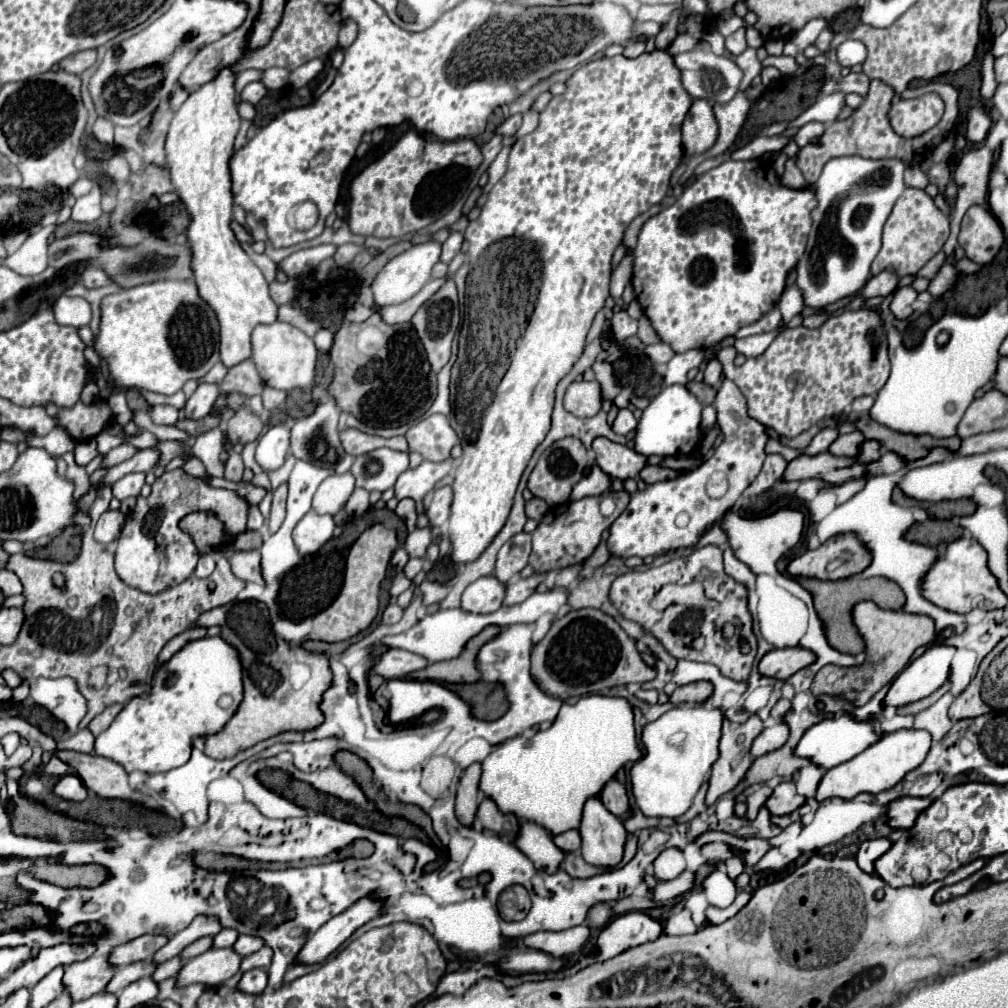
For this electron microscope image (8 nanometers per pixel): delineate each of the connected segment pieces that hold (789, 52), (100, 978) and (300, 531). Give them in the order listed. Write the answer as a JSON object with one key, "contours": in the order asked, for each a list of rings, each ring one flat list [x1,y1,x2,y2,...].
{"contours":[[[814,18,814,20,810,20,802,30,798,30,796,32,796,36,784,46,784,54,786,56,796,56,798,52,802,52,806,46,810,46,810,44,814,44,816,42,816,38,818,38,818,34,826,28,826,18]],[[90,956,82,962,74,962,66,968,64,986,72,994,72,1000,84,1000,106,988,114,976,116,966,110,964,108,956]],[[310,510,294,528,294,544,302,556,314,554,324,542,332,538,334,520]]]}

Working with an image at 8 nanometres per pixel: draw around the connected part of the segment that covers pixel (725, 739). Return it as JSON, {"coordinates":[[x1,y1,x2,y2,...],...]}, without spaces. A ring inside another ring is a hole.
{"coordinates":[[758,714,750,716,744,724,732,726,724,720,720,738,720,756,712,764,710,786,706,794,706,804,714,804,718,796,730,792,746,774,752,764,750,746,752,740,762,732,764,724]]}

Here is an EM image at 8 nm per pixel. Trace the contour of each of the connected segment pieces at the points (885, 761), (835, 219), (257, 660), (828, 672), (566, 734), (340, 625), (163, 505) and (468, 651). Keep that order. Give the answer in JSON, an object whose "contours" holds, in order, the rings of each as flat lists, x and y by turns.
{"contours":[[[896,730,896,732,884,734,882,740,868,746,864,752,860,752,860,756,854,756,852,760,838,764,836,768,830,768,818,786,816,800,822,802,834,796,850,800,862,792,880,794,896,786,910,770,918,768,924,762,930,750,930,742,932,742,932,736,928,736,928,732,924,730]],[[842,156,832,158,824,166,820,178,814,184,818,208,812,212,812,232,808,236,808,246,804,256,800,258,796,266,796,284,804,292,806,306,818,310,826,308,828,304,834,304,836,300,858,294,866,280,870,278,870,264,876,258,880,250,880,238,882,238,882,226,888,220,896,200,904,192,904,168,906,164,902,160,868,160,860,156]],[[232,604,222,606,222,608,214,608,204,612,194,626,202,626,202,628,210,628,210,626,220,626,222,632,220,636,232,644,238,650,240,662,242,662,242,682,244,682,244,700,240,702,240,708,234,712,234,716,228,720,228,724,212,734,212,736,204,736,204,752,210,758,222,760,222,758,230,758,236,752,254,746,260,740,266,740,270,736,276,736,280,732,286,730,312,730,318,724,322,724,324,716,318,708,320,700,322,700,322,692,330,686,332,674,328,668,328,658,320,656,318,666,312,668,312,676,308,678,306,686,302,686,300,690,294,690,290,684,290,664,296,660,296,652,302,652,302,648,290,648,286,642,282,646,276,646,274,652,268,654,256,654,252,652,244,642,232,642,234,636,230,632,230,628,226,626,226,612]],[[870,600,858,602,852,608,852,622,858,628,860,636,866,644,866,662,856,668,840,668,834,664,826,664,814,676,812,694,830,694,830,696,844,696,852,700,856,706,866,704,884,684,888,684,910,660,916,646,926,646,934,642,934,620,930,616,908,614,902,610,884,610]],[[600,694,582,696,574,706,562,704,560,714,558,714,558,718,552,722,552,726,550,726,548,730,536,732,536,734,530,738,530,742,526,742,524,736,516,736,516,738,510,738,510,740,506,740,506,742,498,744,496,750,490,752,490,754,482,760,482,780,480,780,480,790,482,790,488,798,492,798,492,800,498,804,498,808,500,808,502,812,516,814,516,816,522,818,522,820,536,822,536,824,540,824,542,828,546,828,550,834,560,834,560,832,578,828,578,826,580,826,580,818,582,818,582,806,584,806,584,802,586,802,588,798,592,798,592,796,598,796,600,790,602,790,602,786,604,786,608,780,612,780,614,774,616,774,624,764,636,762,640,756,642,756,642,752,640,752,640,748,638,748,638,744,636,744,634,714,632,714,632,706,628,704,628,700,626,700,626,698,614,698,614,696,600,696]],[[374,524,360,534,360,538,352,544,352,548,348,552,344,584,342,584,336,600,328,608,324,608,316,616,312,616,312,628,316,628,316,632,308,634,308,638,324,640,324,642,340,642,350,636,356,636,358,632,366,630,372,624,372,620,376,618,376,612,378,612,380,582,386,576,386,568,388,568,388,562,396,550,396,546,398,546,396,532,388,530,382,524]],[[182,468,168,470,160,478,156,478,150,496,138,496,136,508,126,518,122,534,116,542,116,574,128,586,150,594,158,594,170,586,184,582,194,572,200,554,192,538,184,530,180,530,178,522,186,514,190,514,190,502,196,504,196,510,220,510,220,504,216,504,216,496,232,496,232,500,236,500,238,494,226,488,212,488,204,480,188,476]],[[498,626,484,628,472,640,468,640,468,644,464,646,464,652,460,652,460,656,456,656,452,660,428,664,424,670,414,672,412,678,420,676,416,680,434,680,434,682,450,682,450,684,456,684,456,682,476,682,476,680,480,680,480,672,476,668,476,654,478,654,480,646,484,642,492,640,498,632,500,632]]]}

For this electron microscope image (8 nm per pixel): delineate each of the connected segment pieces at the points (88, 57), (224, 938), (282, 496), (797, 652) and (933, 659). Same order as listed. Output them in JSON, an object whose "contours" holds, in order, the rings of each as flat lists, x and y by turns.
{"contours":[[[84,50,78,54,72,54,60,62,60,68,70,74,82,74,96,62,96,50]],[[224,928,214,936,214,948,230,948,238,938,238,932,232,928]],[[282,484,280,488,276,488,272,492,272,510,270,510,270,518,268,518,268,530,276,532,280,528,280,524,284,522,284,514,286,514,286,492,288,486]],[[800,646,774,648,762,656,762,660,758,664,758,672,768,678,788,680,794,672,798,672,804,666,810,666,814,660,816,660,816,656]],[[932,644,922,656,914,658,900,676,894,678,884,698,886,706,906,706,930,696,950,676,950,662,956,648,946,644]]]}

